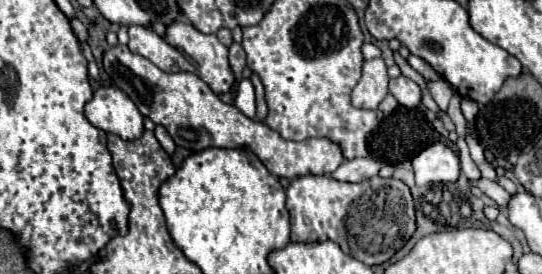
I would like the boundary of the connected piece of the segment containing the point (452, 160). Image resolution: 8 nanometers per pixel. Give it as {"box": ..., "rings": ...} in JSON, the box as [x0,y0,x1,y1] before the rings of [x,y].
{"box":[413,142,461,186],"rings":[[[437,142],[413,158],[413,170],[415,182],[419,186],[435,182],[457,182],[461,174],[461,162],[451,148]]]}

